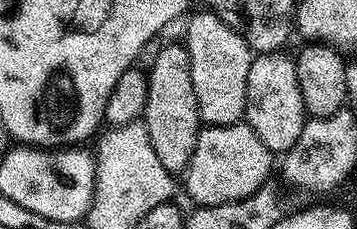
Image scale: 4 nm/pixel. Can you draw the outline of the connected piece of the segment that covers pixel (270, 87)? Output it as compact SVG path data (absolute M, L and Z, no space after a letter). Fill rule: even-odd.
M287 51L261 52L253 55L250 74L246 74L246 106L244 107L244 120L252 127L254 134L262 138L262 142L274 154L283 154L298 142L298 134L302 134L302 126L306 119L302 90L298 90L298 70L295 59L287 56Z

